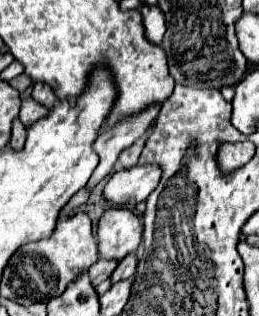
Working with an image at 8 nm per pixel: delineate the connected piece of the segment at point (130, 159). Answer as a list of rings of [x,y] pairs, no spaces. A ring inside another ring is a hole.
[[[146,134],[142,136],[142,138],[138,138],[130,148],[126,148],[122,154],[120,154],[120,158],[118,158],[118,164],[122,166],[122,168],[132,168],[132,166],[136,166],[138,164],[138,158],[140,158],[140,152],[142,152],[142,148],[144,148],[144,144],[146,144]]]

